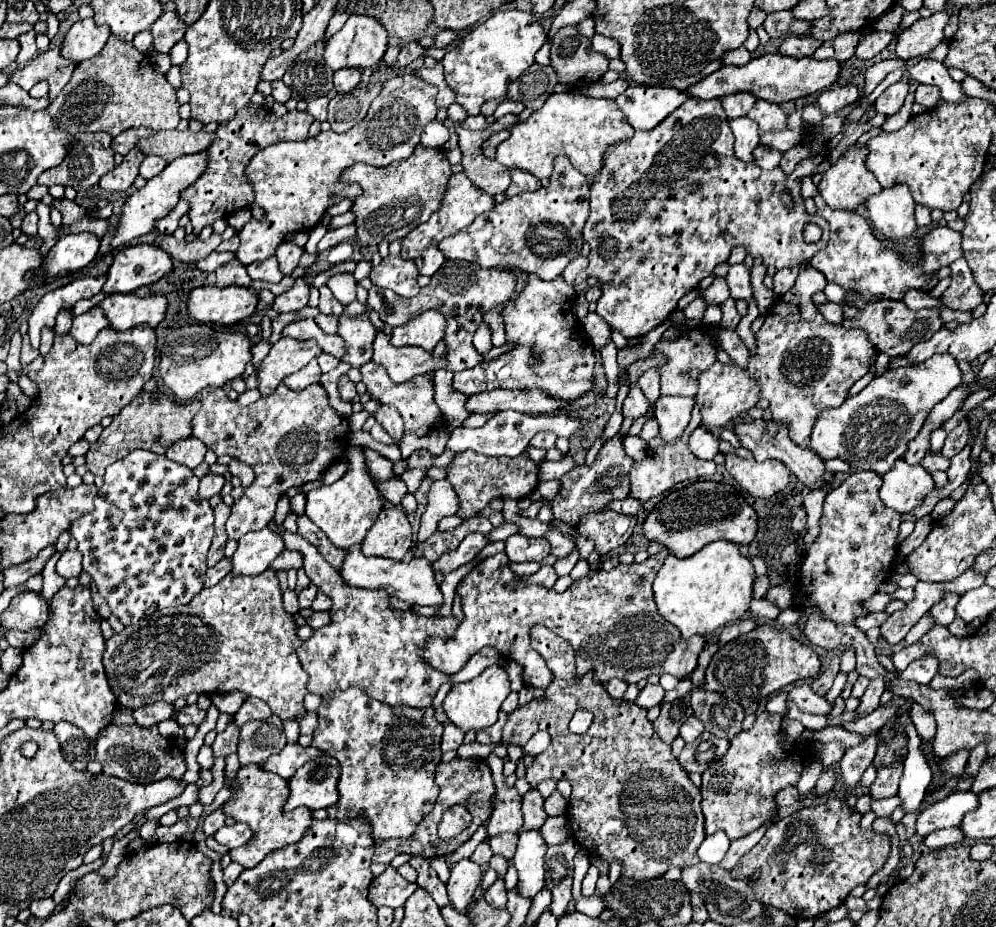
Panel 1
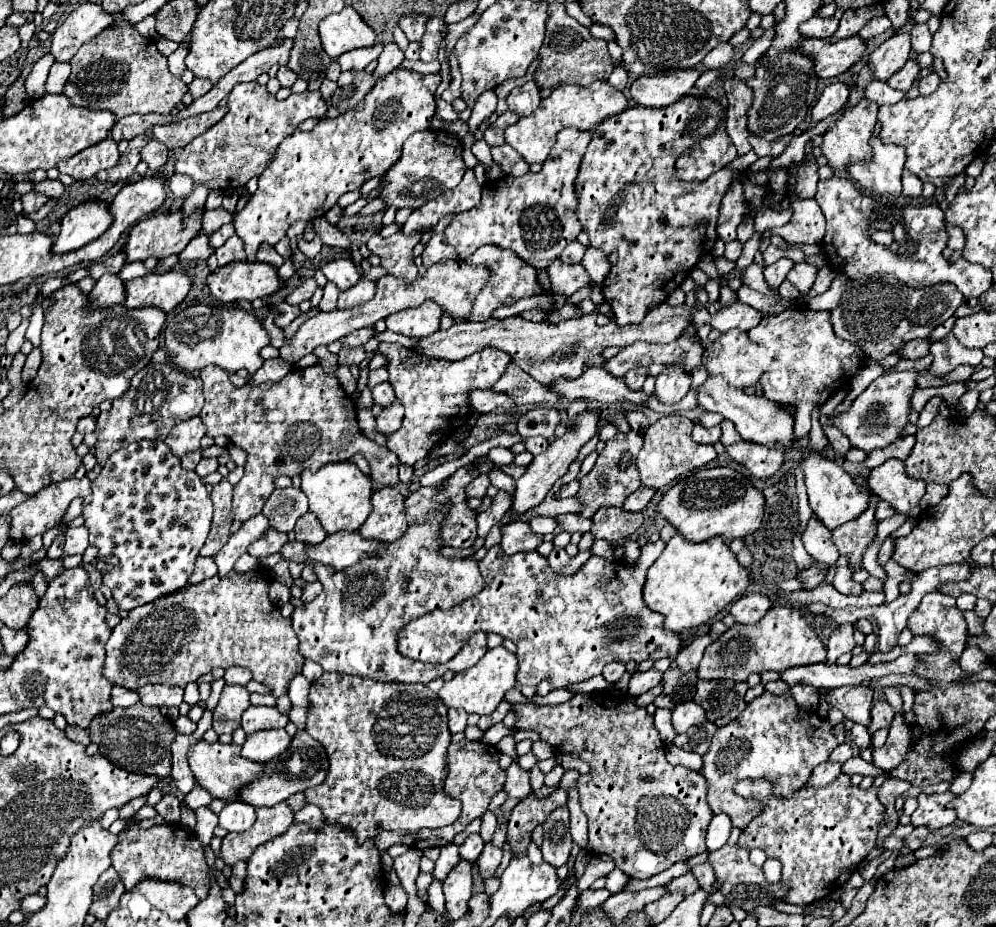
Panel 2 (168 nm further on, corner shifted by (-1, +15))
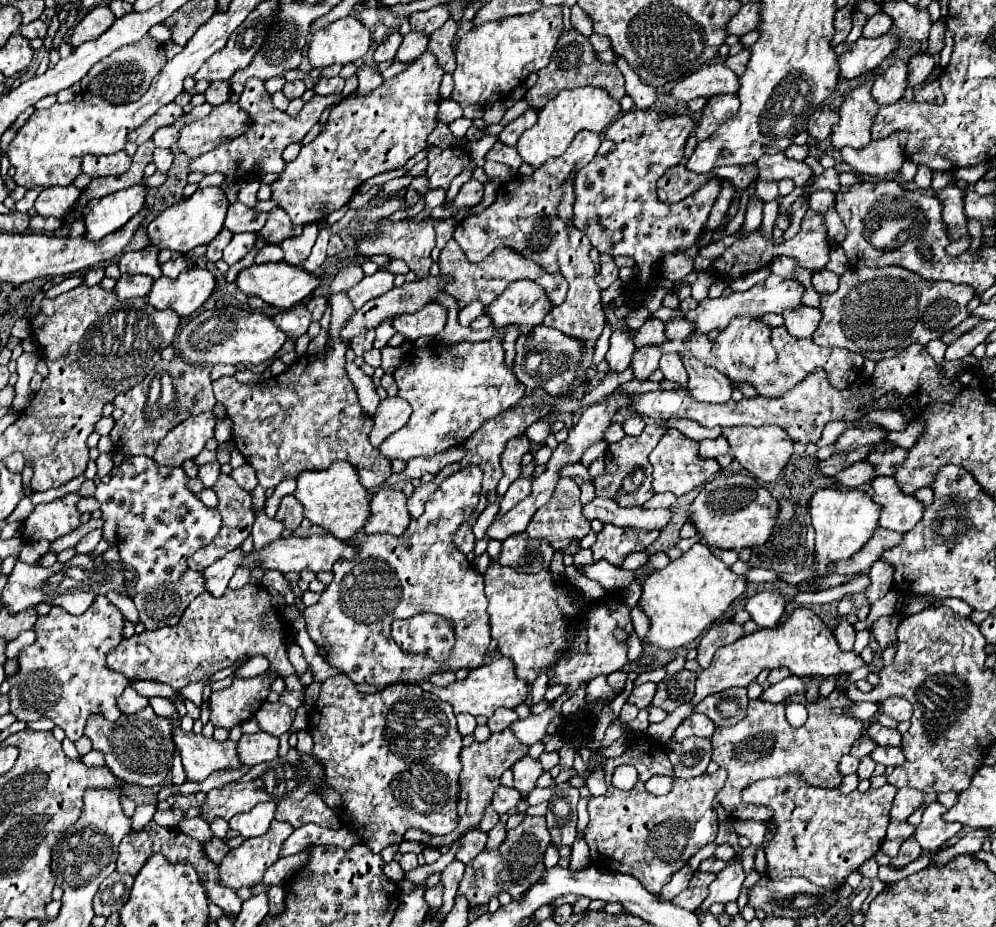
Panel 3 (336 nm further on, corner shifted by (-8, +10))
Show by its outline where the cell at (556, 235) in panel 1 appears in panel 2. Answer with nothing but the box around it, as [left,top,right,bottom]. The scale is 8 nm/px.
[445,129,591,269]

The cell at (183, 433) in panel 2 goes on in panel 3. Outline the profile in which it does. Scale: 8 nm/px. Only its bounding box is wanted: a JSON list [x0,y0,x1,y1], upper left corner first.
[154,412,218,466]

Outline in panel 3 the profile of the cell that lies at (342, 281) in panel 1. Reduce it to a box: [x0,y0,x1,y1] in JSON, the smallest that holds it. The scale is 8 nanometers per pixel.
[330,266,364,294]

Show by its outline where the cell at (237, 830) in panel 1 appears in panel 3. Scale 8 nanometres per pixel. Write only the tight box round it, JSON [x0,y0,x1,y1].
[230,802,274,838]

